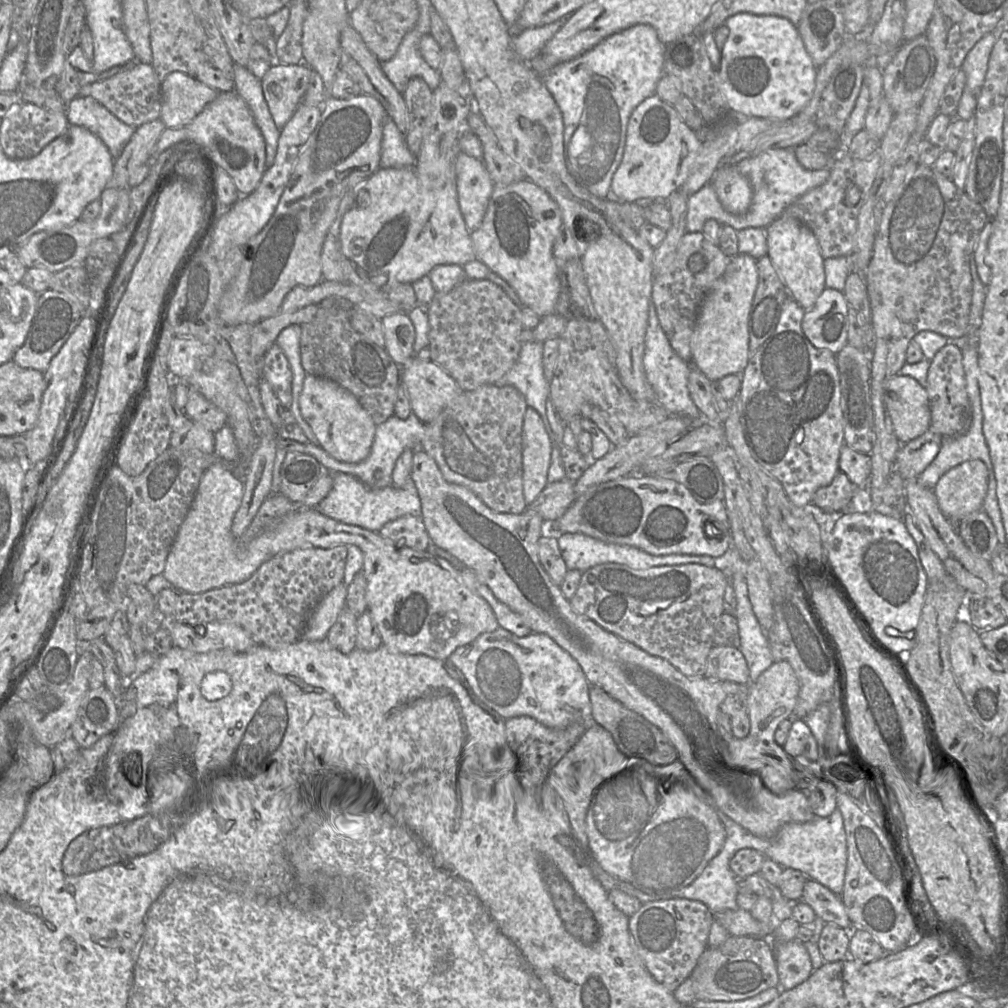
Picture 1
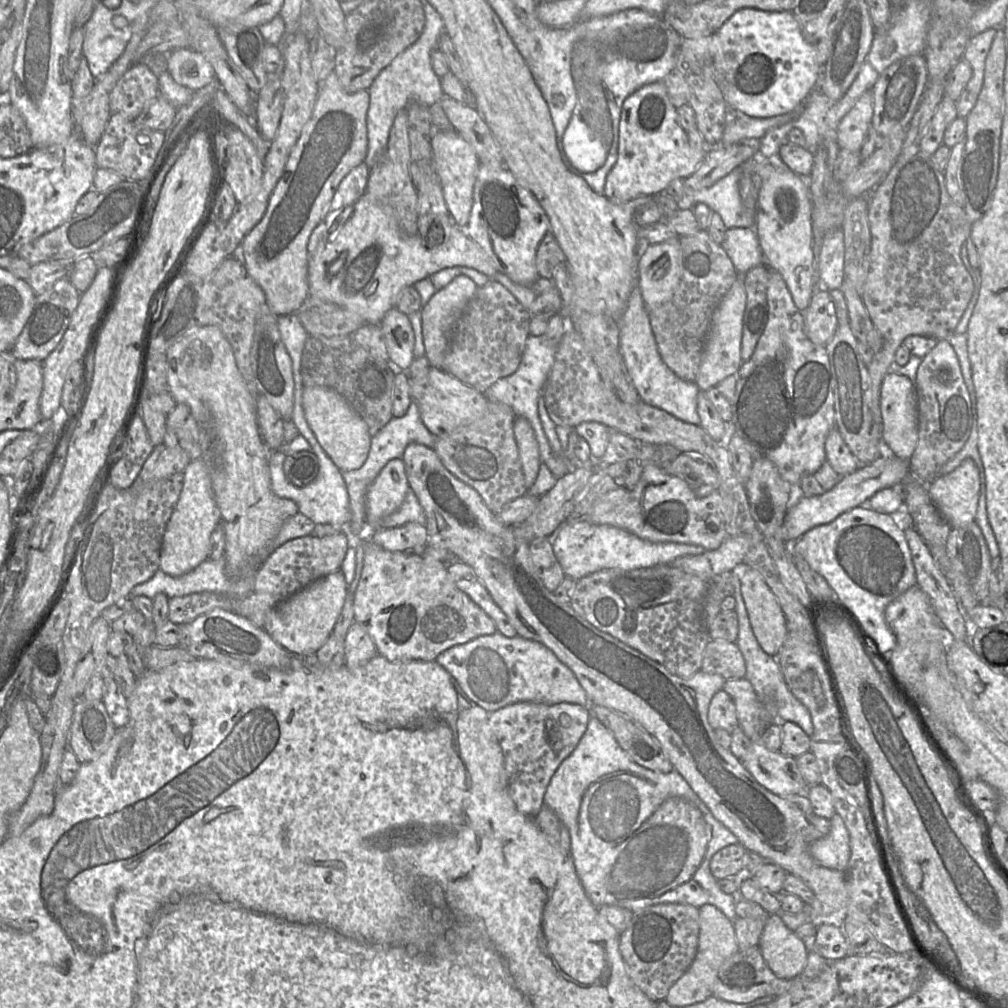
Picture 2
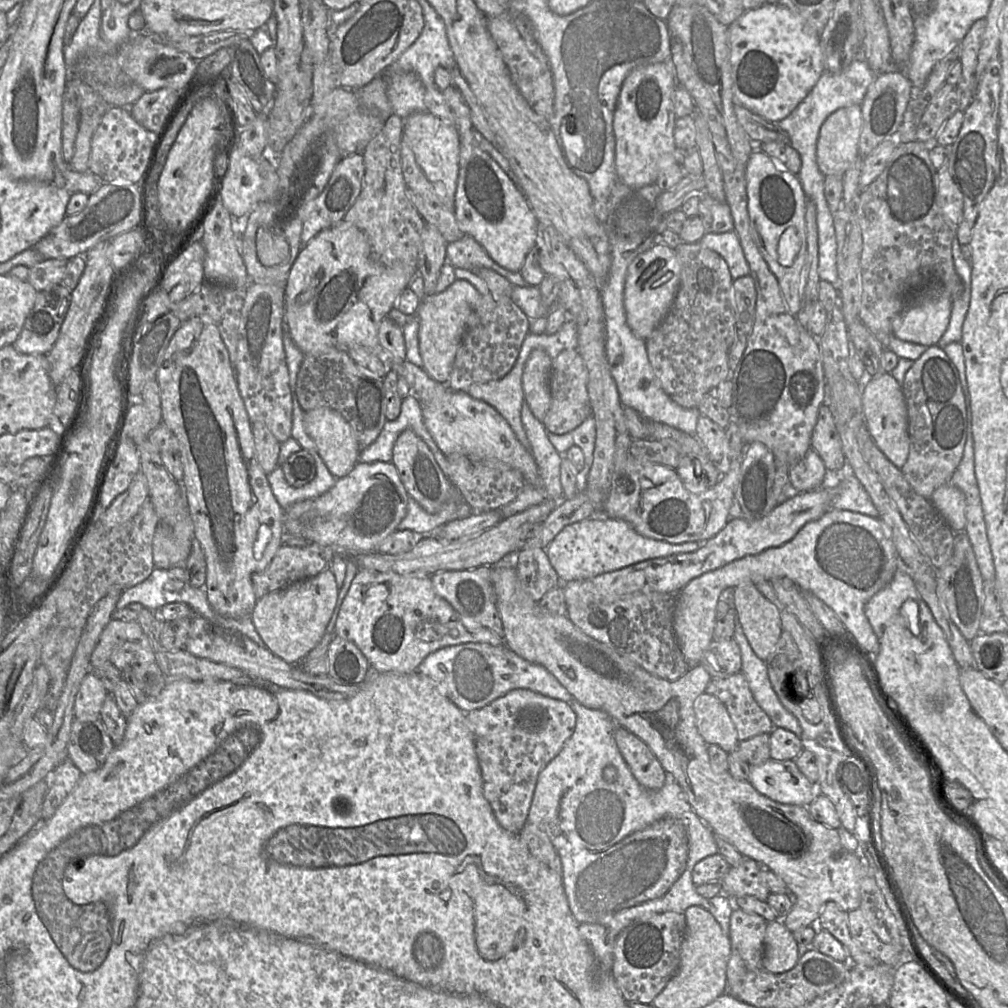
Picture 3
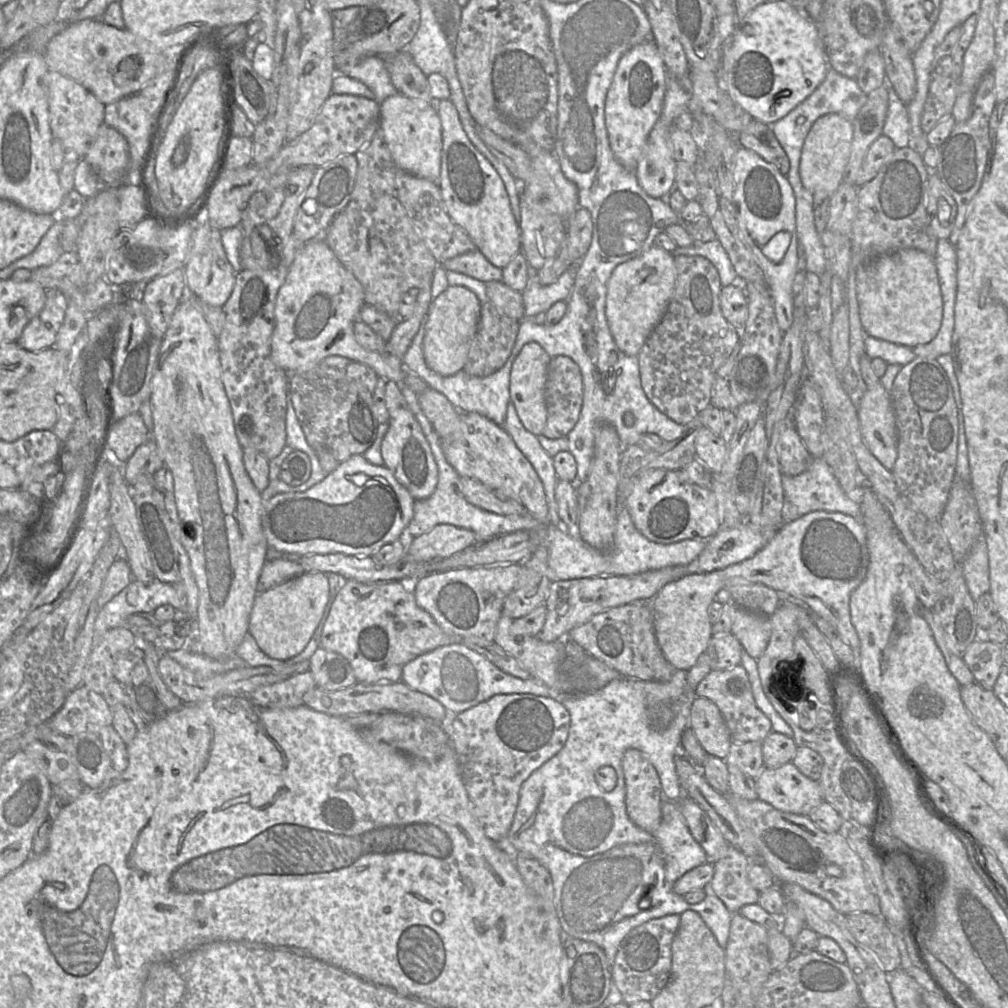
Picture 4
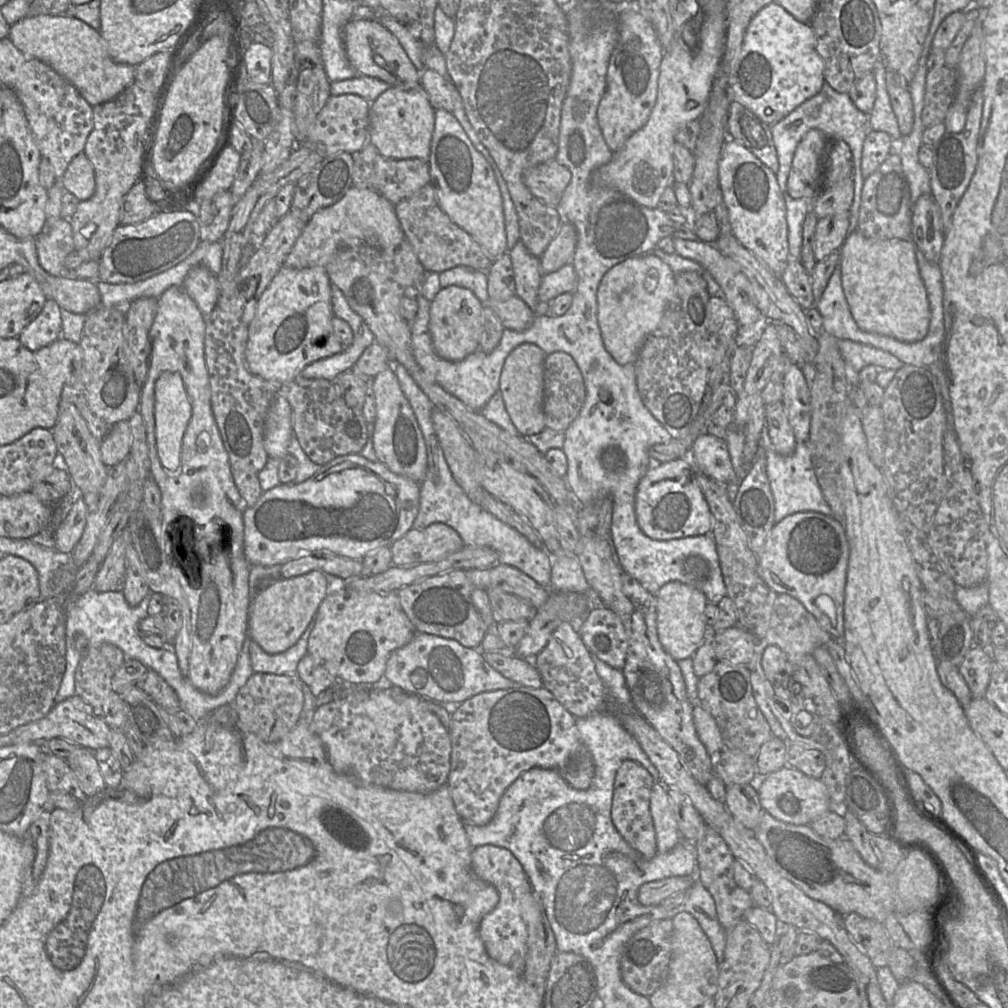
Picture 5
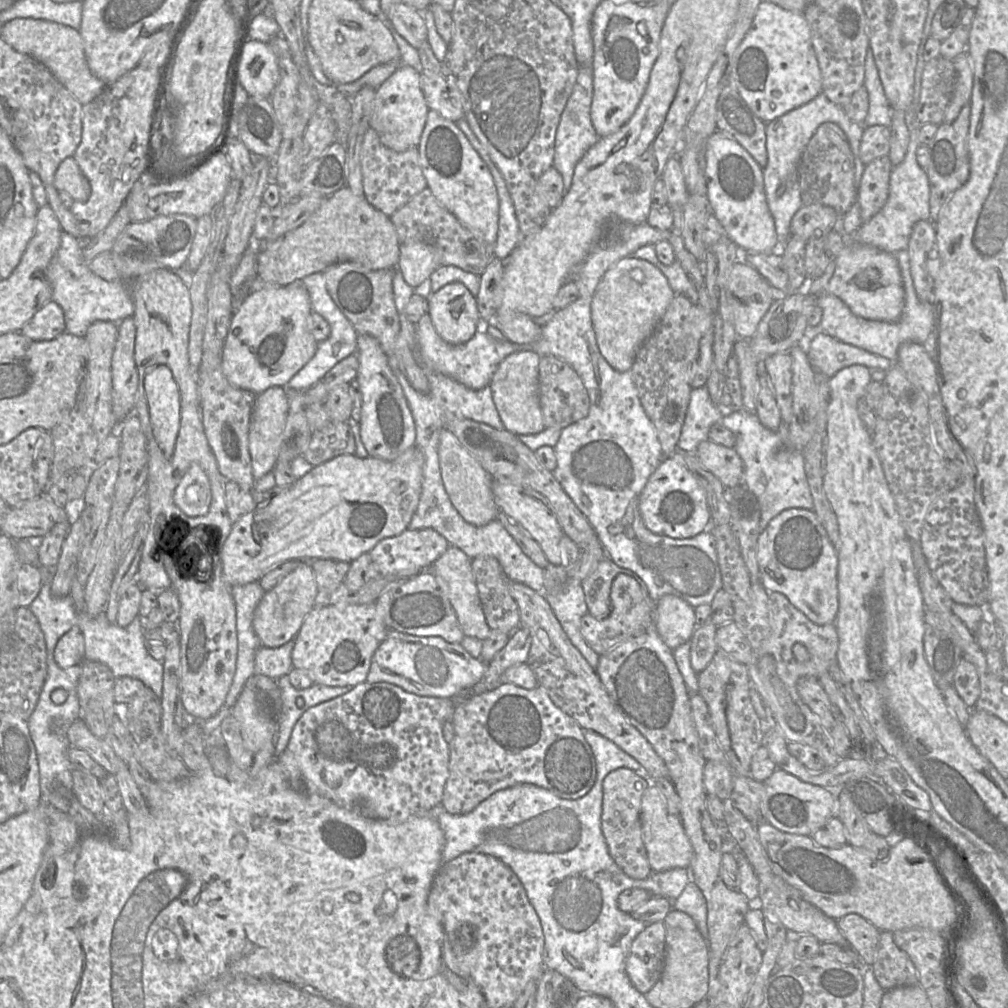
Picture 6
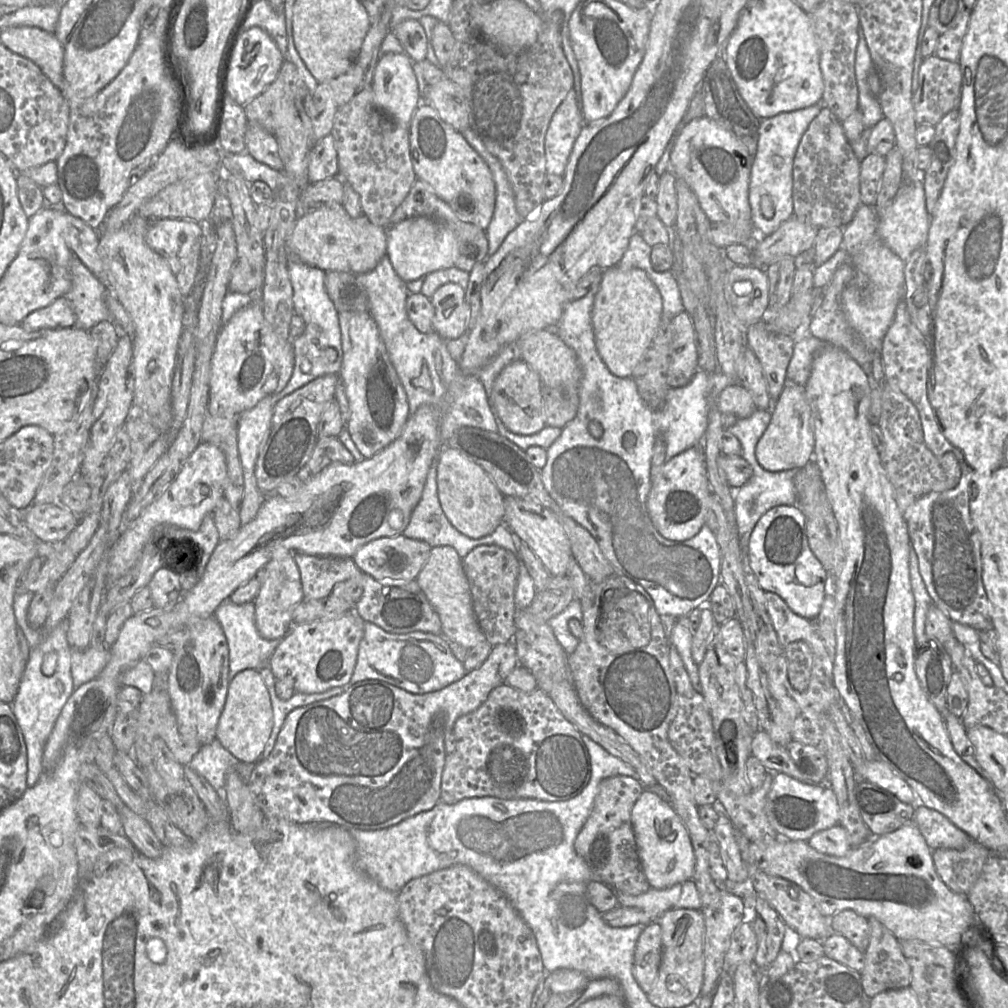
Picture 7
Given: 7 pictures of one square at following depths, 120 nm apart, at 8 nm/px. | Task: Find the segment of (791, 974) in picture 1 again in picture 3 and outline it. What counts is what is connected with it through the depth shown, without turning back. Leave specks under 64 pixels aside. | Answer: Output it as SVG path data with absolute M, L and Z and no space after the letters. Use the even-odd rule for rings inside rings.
M783 919L768 923L764 936L762 968L773 974L791 970L800 957L793 933L781 920Z

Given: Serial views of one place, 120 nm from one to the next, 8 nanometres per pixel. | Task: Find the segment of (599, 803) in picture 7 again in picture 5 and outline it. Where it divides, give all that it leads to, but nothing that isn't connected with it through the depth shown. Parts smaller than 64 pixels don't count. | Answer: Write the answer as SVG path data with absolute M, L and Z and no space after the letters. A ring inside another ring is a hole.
M624 760L618 768L611 806L611 820L623 839L645 859L651 859L656 853L656 838L649 800L654 780L649 772L639 763Z

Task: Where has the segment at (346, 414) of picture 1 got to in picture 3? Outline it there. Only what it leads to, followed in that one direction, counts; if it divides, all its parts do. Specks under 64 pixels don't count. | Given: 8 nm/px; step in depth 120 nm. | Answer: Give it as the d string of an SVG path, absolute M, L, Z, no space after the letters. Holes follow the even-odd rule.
M321 406L304 412L304 428L314 441L317 451L331 474L336 478L346 476L358 462L360 450L353 430L346 419L336 410Z

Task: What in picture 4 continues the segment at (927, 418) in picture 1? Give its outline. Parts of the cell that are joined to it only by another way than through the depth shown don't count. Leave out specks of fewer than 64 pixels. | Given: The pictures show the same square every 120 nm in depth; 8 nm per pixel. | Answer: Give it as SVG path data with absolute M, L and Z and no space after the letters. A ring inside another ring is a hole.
M881 383L867 387L858 403L862 437L870 452L888 470L897 459L897 429L889 391Z

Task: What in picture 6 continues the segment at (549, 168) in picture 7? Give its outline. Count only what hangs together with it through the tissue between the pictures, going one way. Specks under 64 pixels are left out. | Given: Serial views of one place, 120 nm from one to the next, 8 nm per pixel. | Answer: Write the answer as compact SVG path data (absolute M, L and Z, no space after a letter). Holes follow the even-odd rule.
M579 66L573 90L561 114L555 137L553 167L562 175L565 193L570 189L577 163L598 140L599 136L591 121L593 99L593 71L591 66Z

